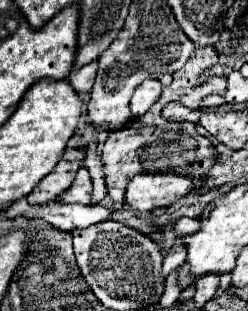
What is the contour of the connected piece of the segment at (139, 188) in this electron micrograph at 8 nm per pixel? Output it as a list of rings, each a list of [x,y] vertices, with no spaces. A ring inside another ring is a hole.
[[[139,174],[125,190],[125,204],[139,212],[173,206],[191,192],[191,180],[177,174]]]

